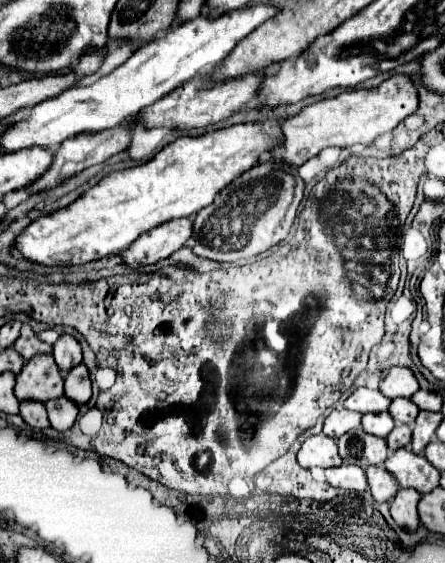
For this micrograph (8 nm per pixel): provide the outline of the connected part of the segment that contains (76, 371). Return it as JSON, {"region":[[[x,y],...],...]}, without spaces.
{"region":[[[83,363],[73,367],[69,375],[65,375],[65,397],[77,405],[85,405],[91,399],[89,371]]]}

